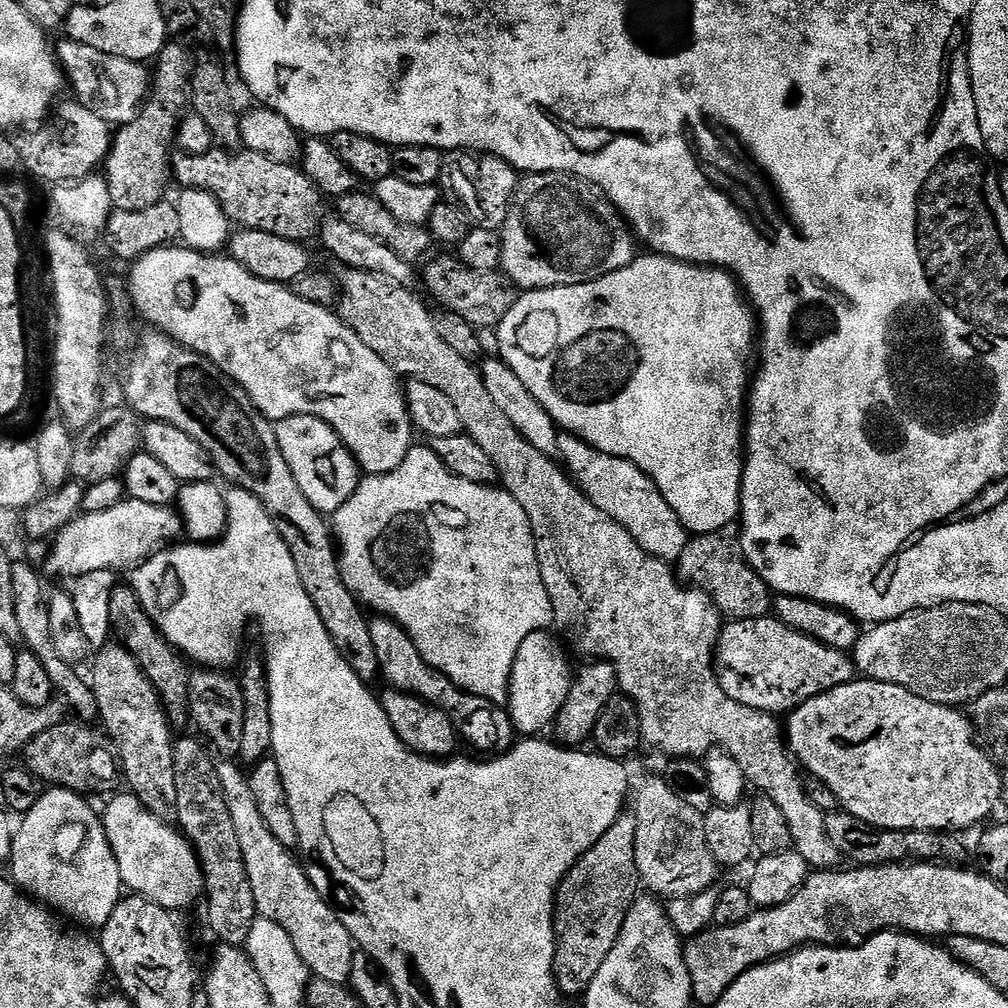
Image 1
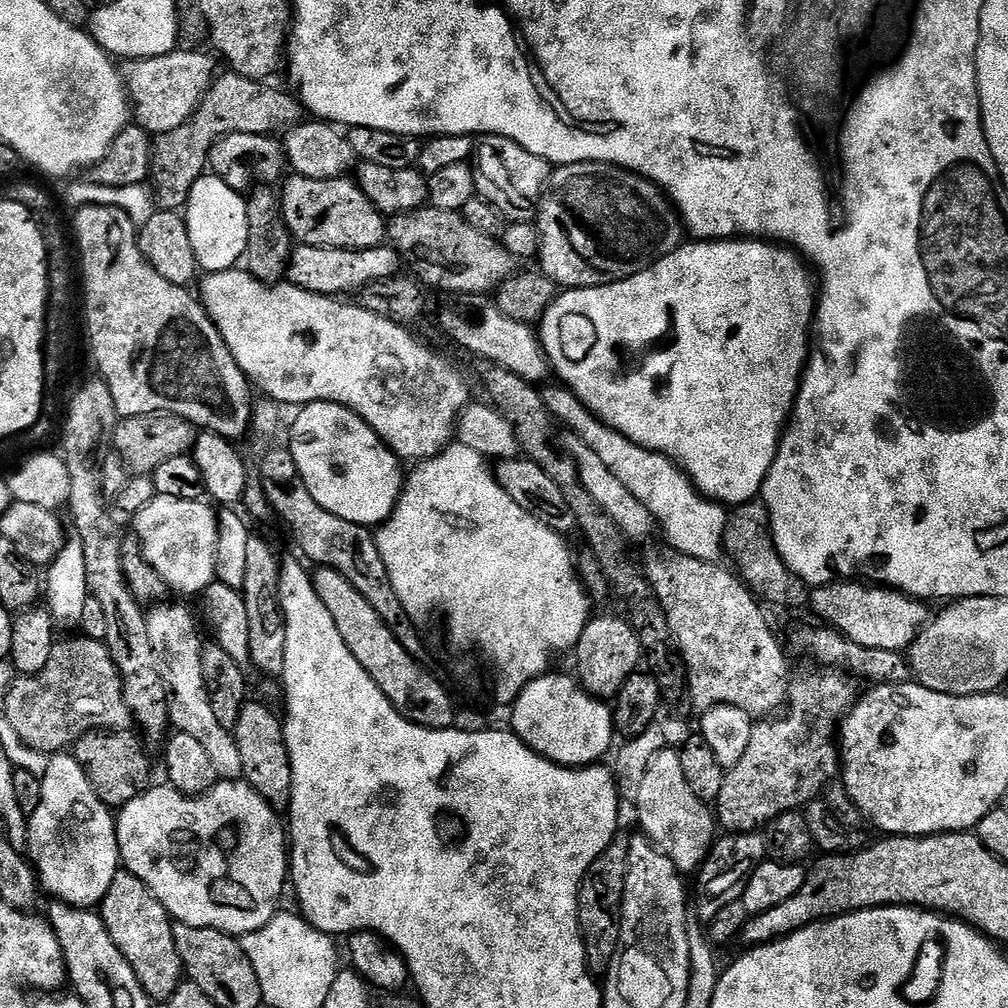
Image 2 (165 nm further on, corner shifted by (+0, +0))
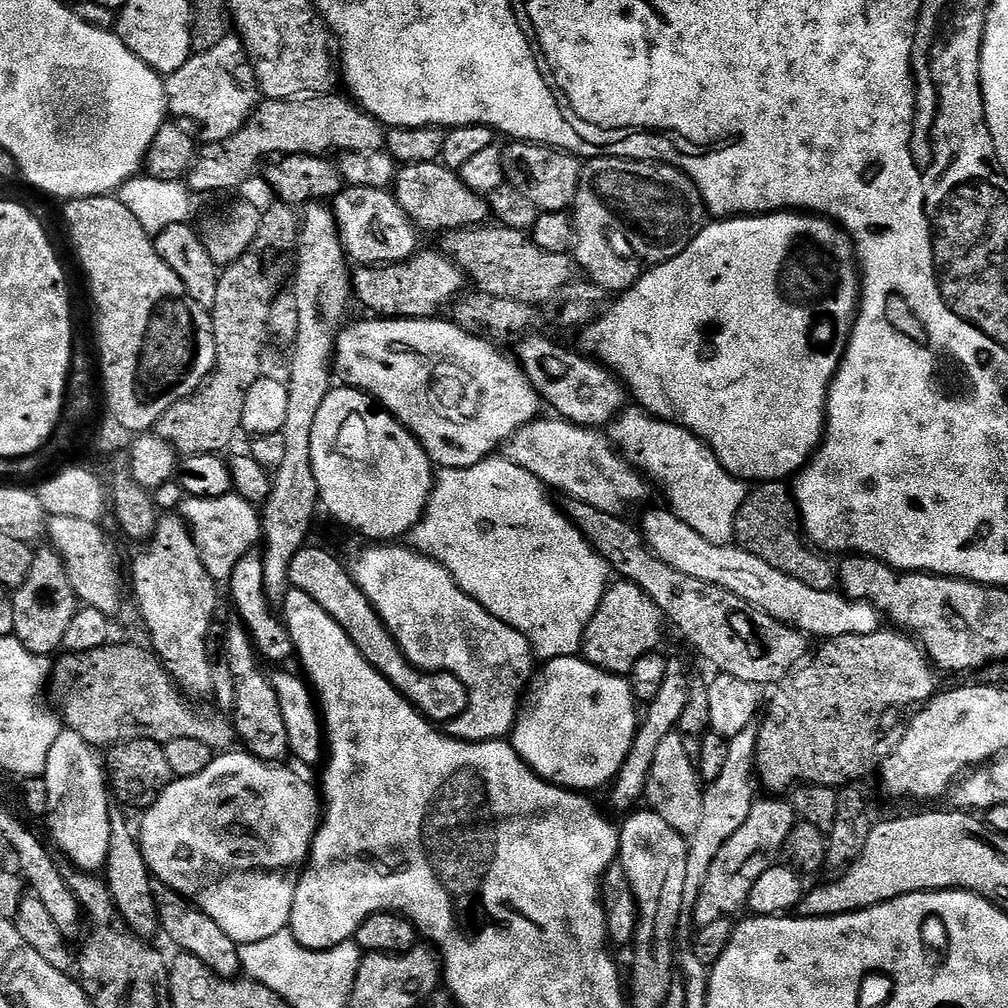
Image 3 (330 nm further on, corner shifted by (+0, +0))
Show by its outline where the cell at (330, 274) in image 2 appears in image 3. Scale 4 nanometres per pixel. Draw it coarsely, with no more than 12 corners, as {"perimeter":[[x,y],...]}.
{"perimeter":[[439,250],[351,273],[355,299],[380,318],[435,317],[465,291]]}

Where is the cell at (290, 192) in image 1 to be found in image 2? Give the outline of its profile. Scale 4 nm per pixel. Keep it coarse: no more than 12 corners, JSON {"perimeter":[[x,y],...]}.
{"perimeter":[[292,174],[279,198],[293,241],[378,248],[386,217],[351,179]]}

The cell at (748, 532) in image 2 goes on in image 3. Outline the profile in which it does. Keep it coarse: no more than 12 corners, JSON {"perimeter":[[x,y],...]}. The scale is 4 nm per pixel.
{"perimeter":[[760,482],[736,515],[735,543],[814,590],[838,568],[802,535],[784,482]]}

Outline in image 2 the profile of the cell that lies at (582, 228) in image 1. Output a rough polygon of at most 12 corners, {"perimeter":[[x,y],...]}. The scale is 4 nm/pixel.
{"perimeter":[[561,164],[534,223],[561,289],[630,278],[686,229],[657,184]]}

